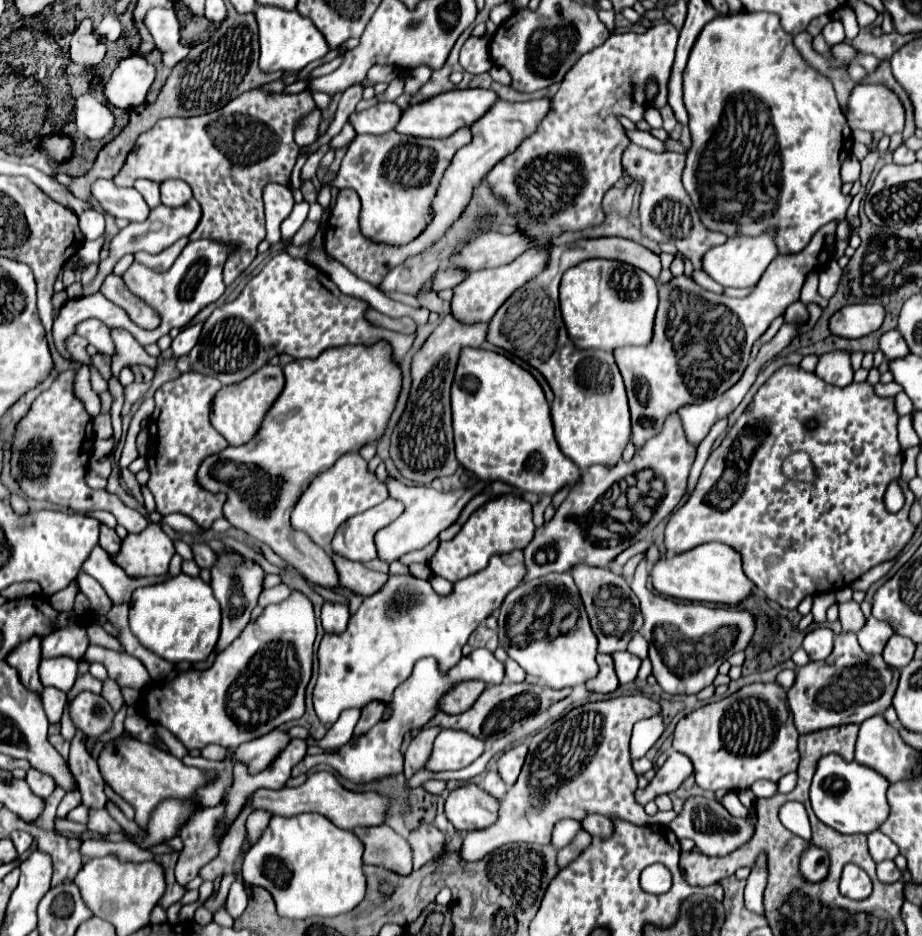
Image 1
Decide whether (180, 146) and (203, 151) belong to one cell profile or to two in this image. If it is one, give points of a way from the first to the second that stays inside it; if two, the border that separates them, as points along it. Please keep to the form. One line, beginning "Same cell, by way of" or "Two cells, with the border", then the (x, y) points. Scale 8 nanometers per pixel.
Same cell, by way of (191, 149)

